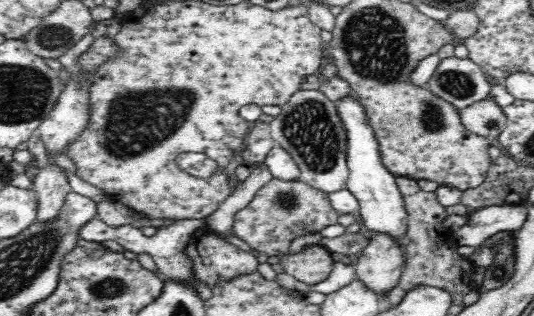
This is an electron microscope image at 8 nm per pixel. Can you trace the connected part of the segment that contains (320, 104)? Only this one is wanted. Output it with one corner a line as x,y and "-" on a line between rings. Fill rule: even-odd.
300,89
295,95
290,97
290,100
284,105
281,105
281,113
273,117
268,126
272,139
290,154
297,167
300,168
300,181
327,194
345,188
349,176
347,131
344,129
343,123
338,115
335,101
328,100
328,97
320,91

